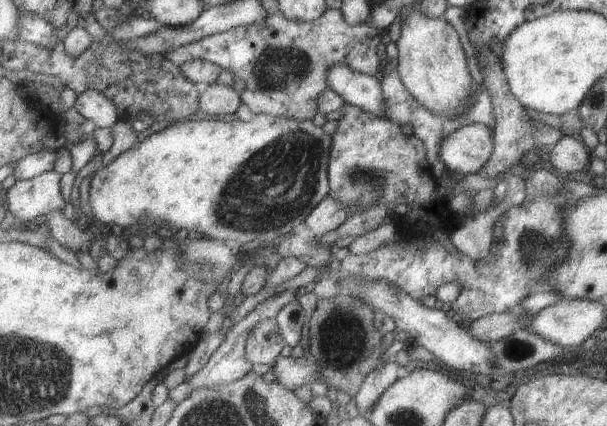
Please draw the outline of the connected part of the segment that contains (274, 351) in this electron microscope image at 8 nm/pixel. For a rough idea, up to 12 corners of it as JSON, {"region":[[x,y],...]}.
{"region":[[263,320],[248,342],[249,360],[274,366],[288,342],[279,320]]}

